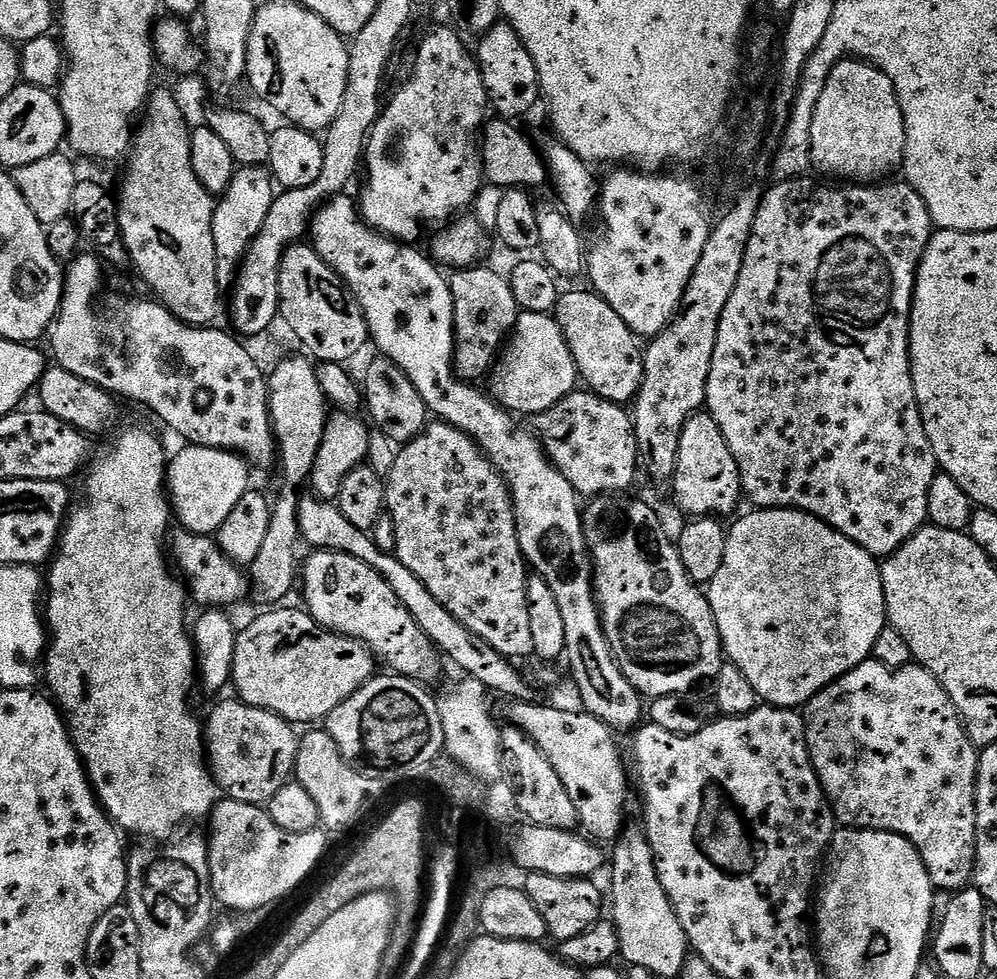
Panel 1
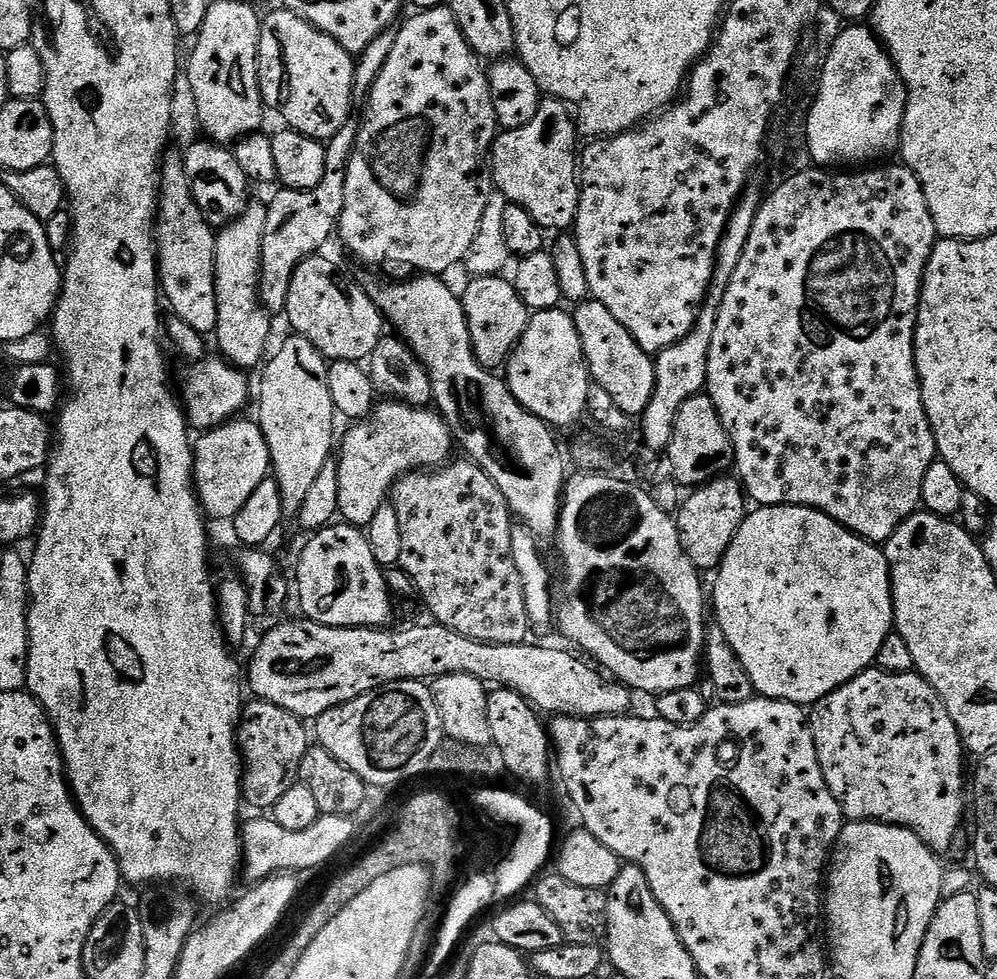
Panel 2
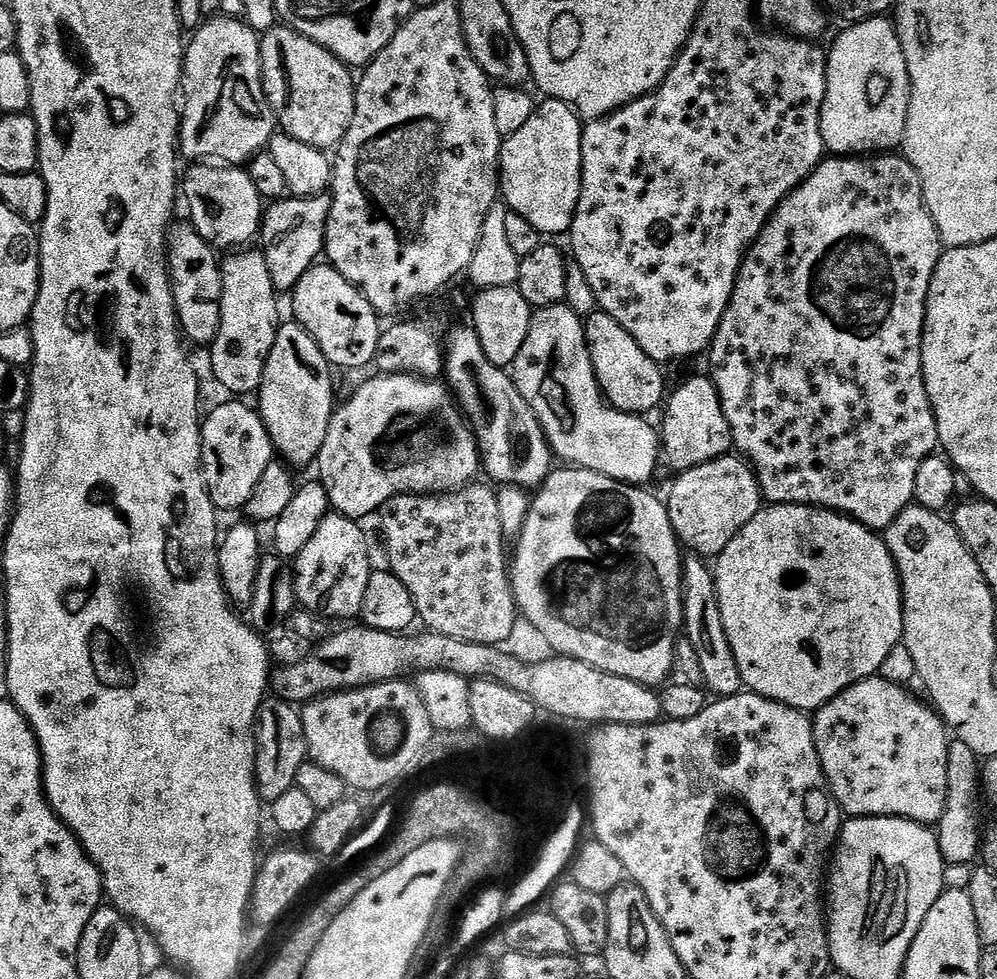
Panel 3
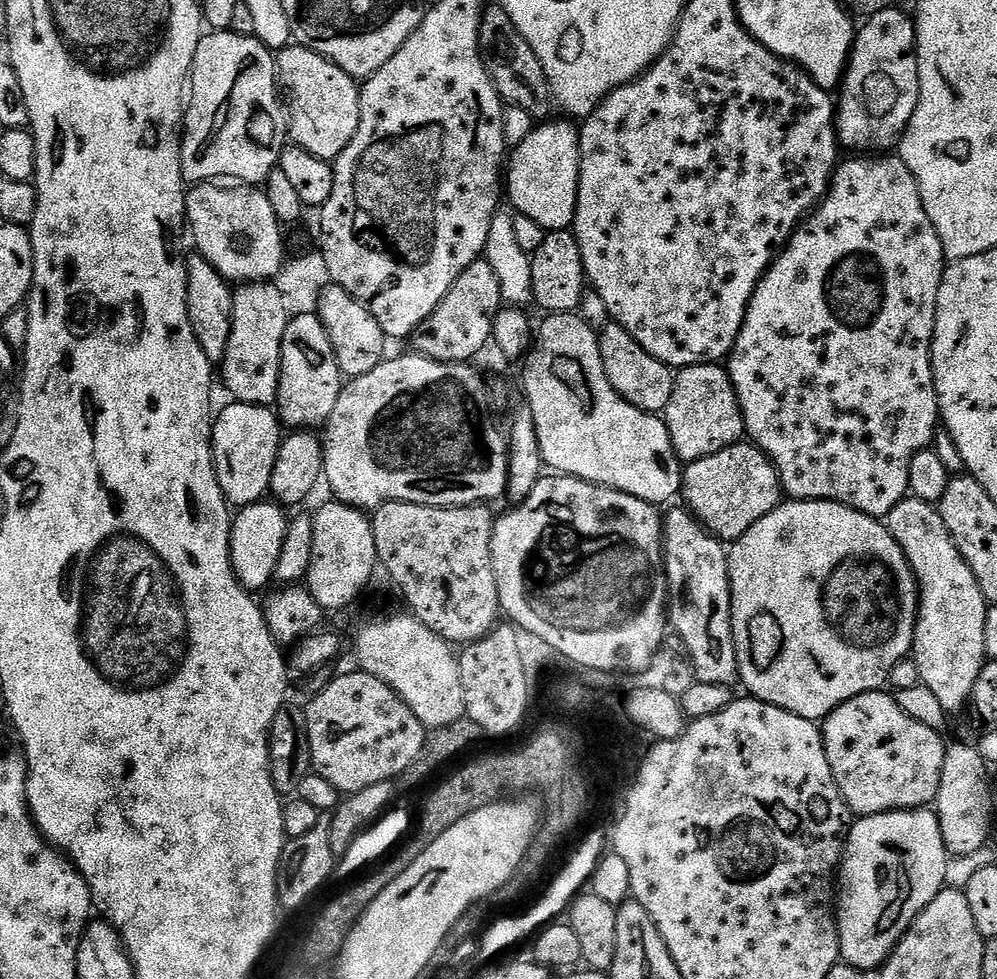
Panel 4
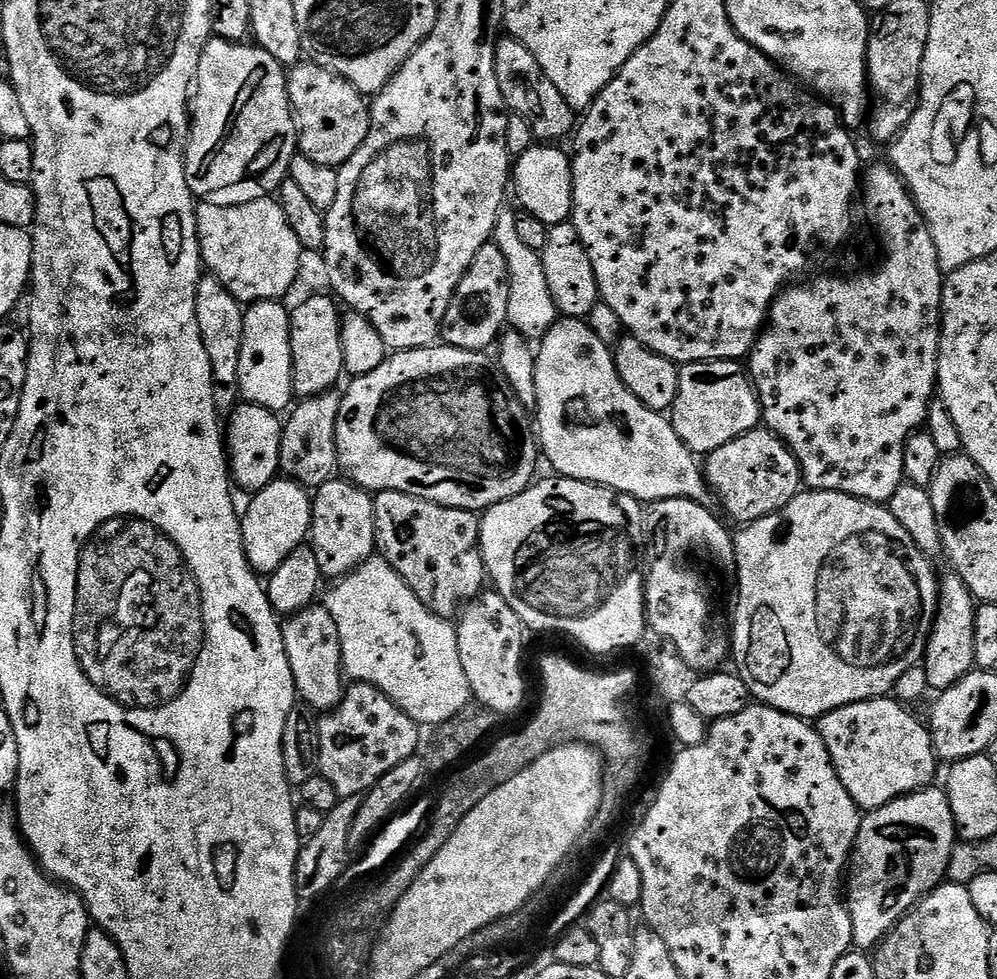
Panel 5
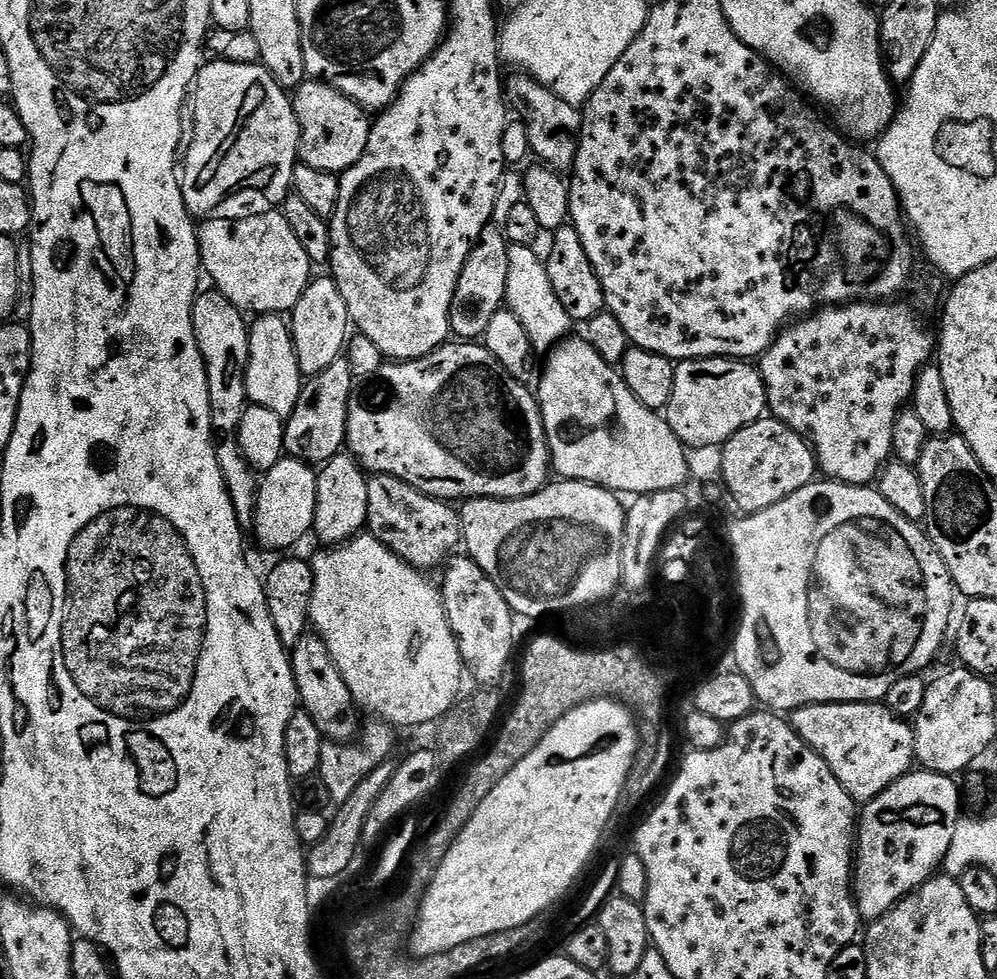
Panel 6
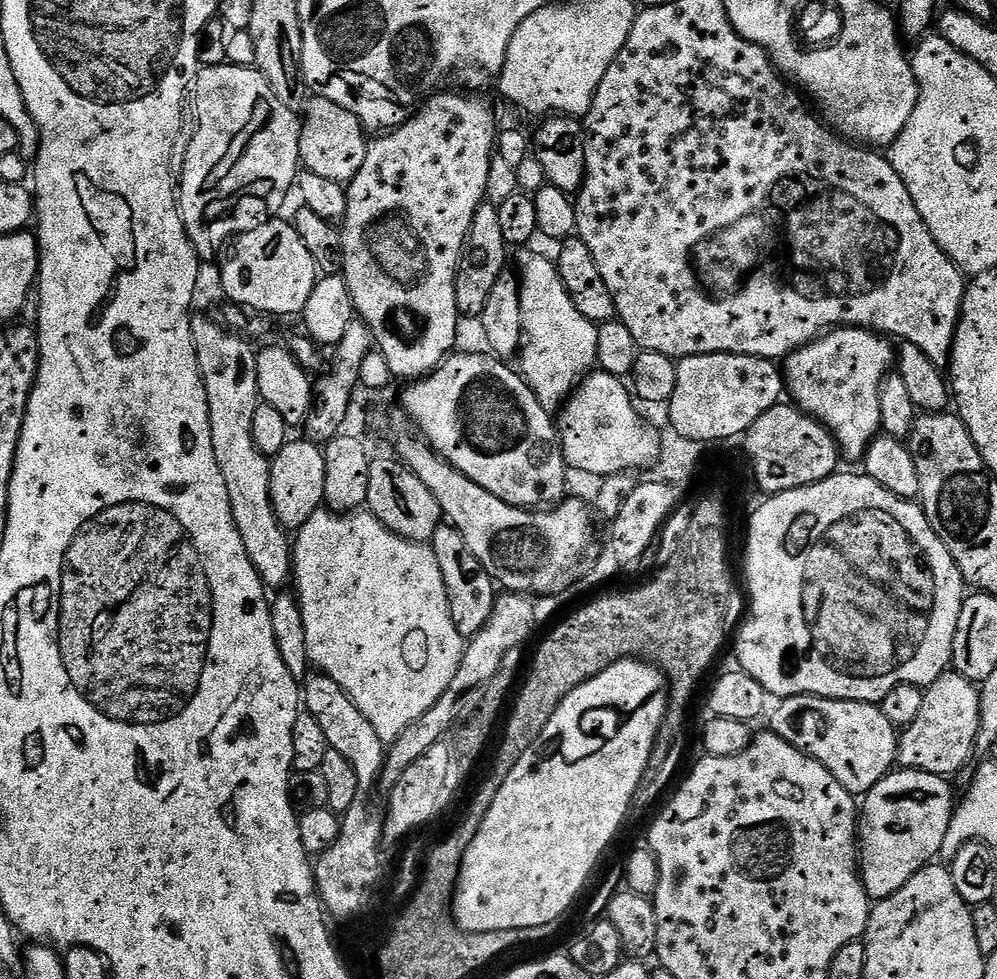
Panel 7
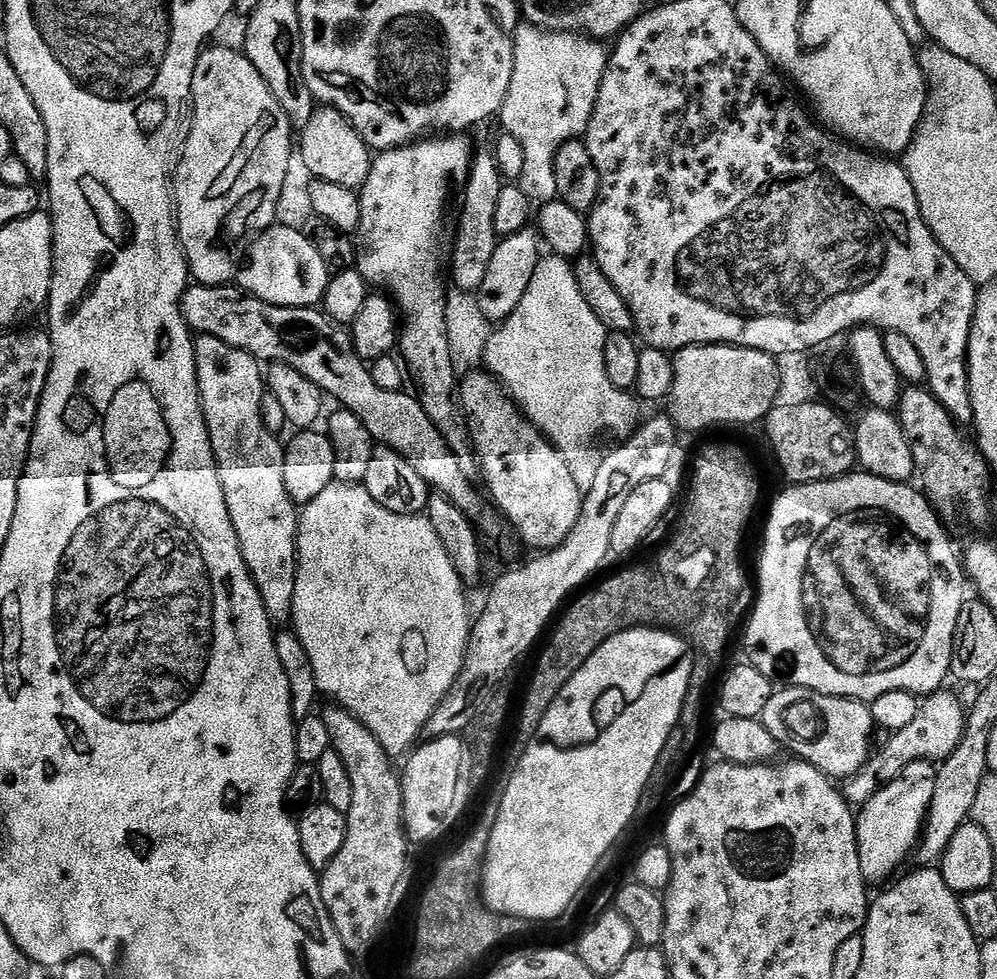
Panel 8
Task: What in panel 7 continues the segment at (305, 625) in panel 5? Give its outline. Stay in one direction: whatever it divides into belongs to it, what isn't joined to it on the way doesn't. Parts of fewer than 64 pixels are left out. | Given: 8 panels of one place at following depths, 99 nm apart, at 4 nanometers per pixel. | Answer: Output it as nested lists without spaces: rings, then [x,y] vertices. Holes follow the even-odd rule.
[[[312,674],[302,684],[302,708],[316,719],[326,734],[329,749],[346,762],[356,775],[356,787],[361,793],[375,789],[380,783],[380,771],[384,765],[386,741],[378,738],[378,730],[366,722],[366,714],[354,706],[351,698],[344,693],[342,686],[323,674]]]

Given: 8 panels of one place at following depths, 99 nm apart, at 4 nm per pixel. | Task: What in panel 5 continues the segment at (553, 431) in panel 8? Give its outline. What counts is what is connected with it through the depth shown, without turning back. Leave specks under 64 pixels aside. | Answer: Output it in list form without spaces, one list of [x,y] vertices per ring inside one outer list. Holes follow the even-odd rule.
[[[501,211],[496,219],[494,243],[502,250],[502,258],[506,258],[508,277],[510,278],[510,302],[508,303],[508,324],[511,331],[520,332],[530,342],[539,342],[553,326],[556,325],[558,313],[554,306],[554,298],[550,298],[550,286],[546,286],[546,270],[542,270],[539,252],[530,250],[530,246],[521,241],[515,229],[516,212]]]

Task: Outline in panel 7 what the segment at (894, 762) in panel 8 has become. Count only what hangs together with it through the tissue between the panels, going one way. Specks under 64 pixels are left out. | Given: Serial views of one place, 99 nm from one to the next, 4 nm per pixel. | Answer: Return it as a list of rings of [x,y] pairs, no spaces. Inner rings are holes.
[[[949,670],[924,689],[922,711],[898,736],[896,759],[899,767],[935,776],[952,775],[976,752],[980,729],[980,689],[965,676]]]

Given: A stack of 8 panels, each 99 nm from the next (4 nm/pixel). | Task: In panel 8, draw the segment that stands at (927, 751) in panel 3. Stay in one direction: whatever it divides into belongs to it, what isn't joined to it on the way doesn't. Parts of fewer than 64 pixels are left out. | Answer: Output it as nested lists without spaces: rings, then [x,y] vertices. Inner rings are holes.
[[[784,686],[773,691],[762,719],[766,730],[770,730],[783,747],[785,744],[793,757],[812,764],[829,778],[855,776],[868,763],[873,751],[872,709],[862,700],[848,700],[844,696],[827,696],[814,690]]]

